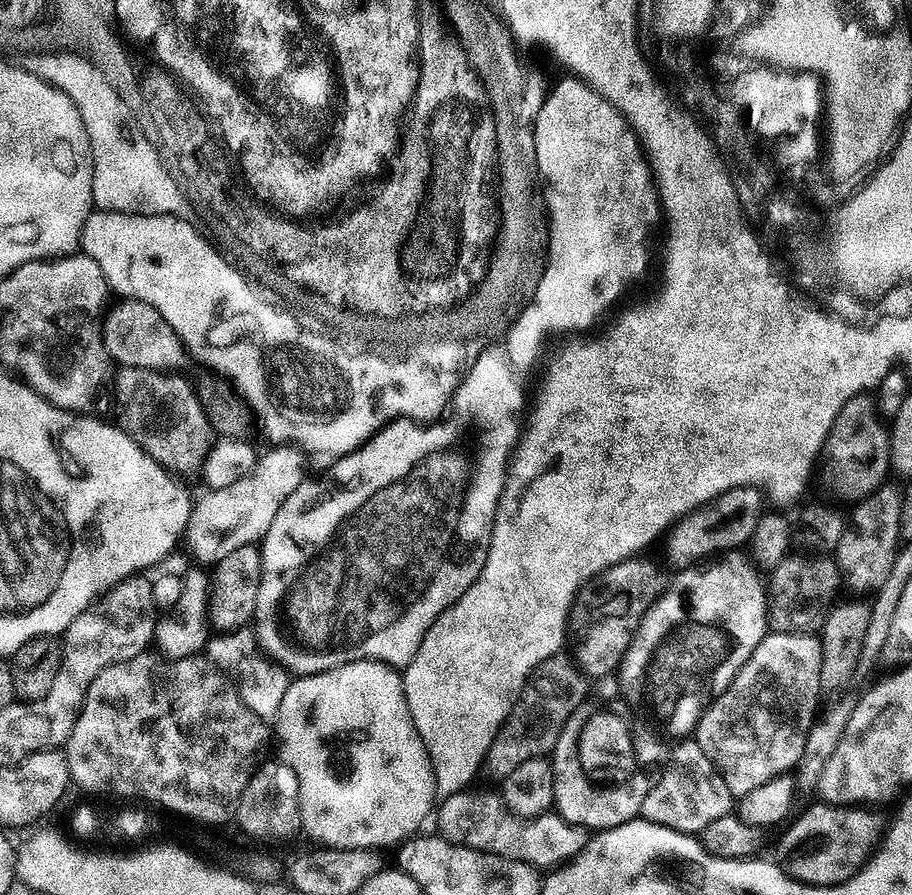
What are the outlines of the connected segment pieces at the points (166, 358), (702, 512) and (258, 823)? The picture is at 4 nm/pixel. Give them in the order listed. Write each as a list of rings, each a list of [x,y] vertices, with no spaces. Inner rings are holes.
[[[124,298],[116,303],[120,304],[113,303],[102,320],[104,345],[109,357],[125,368],[145,368],[171,374],[180,370],[184,364],[186,347],[170,322],[166,322],[166,318],[162,318],[162,314],[154,310],[154,306],[141,300]]]
[[[754,487],[729,488],[705,505],[680,517],[668,530],[668,562],[673,569],[691,567],[704,559],[743,547],[753,532],[762,505],[762,494]]]
[[[279,758],[265,759],[256,773],[246,782],[242,798],[236,803],[234,824],[237,824],[252,840],[265,840],[272,844],[275,840],[292,840],[302,828],[300,807],[298,806],[298,780],[294,770]]]

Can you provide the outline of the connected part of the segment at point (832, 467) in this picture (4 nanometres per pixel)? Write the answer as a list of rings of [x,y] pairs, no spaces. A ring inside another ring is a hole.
[[[871,395],[850,398],[850,402],[838,410],[838,418],[834,418],[828,436],[820,446],[818,463],[814,468],[815,479],[820,479],[829,501],[855,506],[889,479],[888,434],[885,421],[876,414],[876,402]]]

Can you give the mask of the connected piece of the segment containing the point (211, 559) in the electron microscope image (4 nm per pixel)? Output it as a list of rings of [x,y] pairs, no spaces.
[[[272,446],[269,449],[265,456],[263,453],[257,459],[254,470],[248,476],[238,478],[238,482],[234,482],[234,486],[222,486],[205,491],[205,496],[200,501],[197,499],[193,503],[192,513],[188,515],[182,535],[183,543],[188,543],[189,554],[196,559],[193,561],[204,566],[214,566],[222,558],[226,558],[226,554],[238,550],[238,546],[263,541],[266,530],[270,526],[270,522],[274,520],[274,514],[278,514],[282,502],[286,502],[286,498],[290,498],[290,494],[306,479],[306,472],[304,472],[306,456],[301,449],[295,446]]]

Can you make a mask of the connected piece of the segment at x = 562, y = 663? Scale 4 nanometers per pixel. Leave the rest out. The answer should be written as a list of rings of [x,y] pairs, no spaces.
[[[557,654],[546,658],[537,668],[533,668],[511,708],[508,716],[500,724],[494,742],[490,742],[484,755],[483,771],[489,772],[496,782],[503,782],[522,762],[530,758],[547,757],[562,734],[562,726],[574,714],[574,710],[585,703],[590,696],[590,680],[576,667],[571,655]]]

